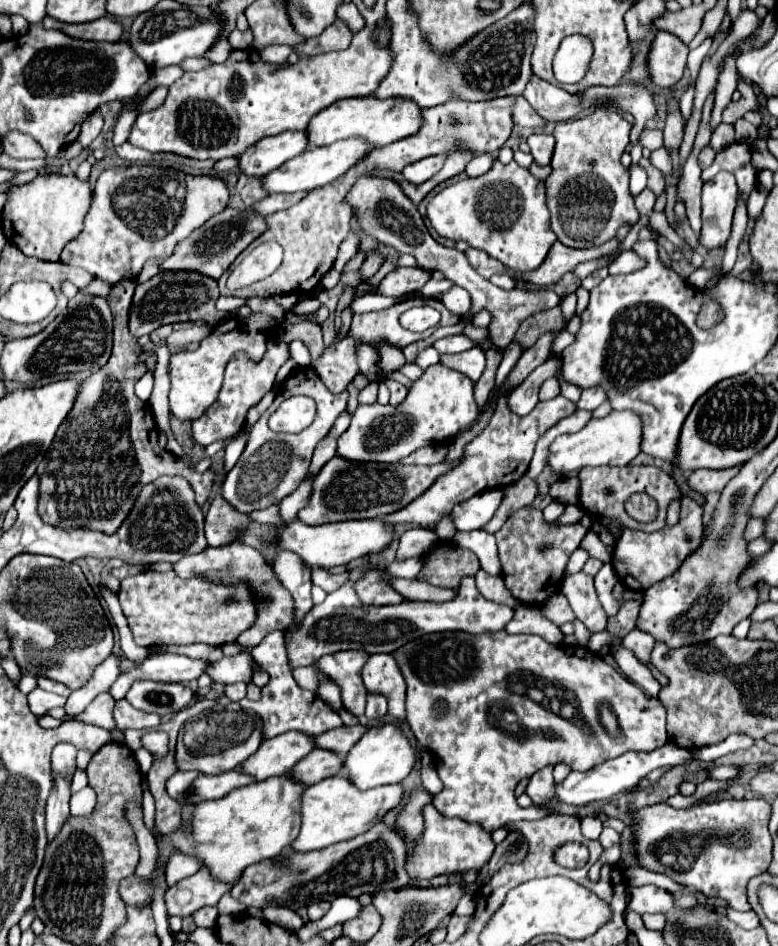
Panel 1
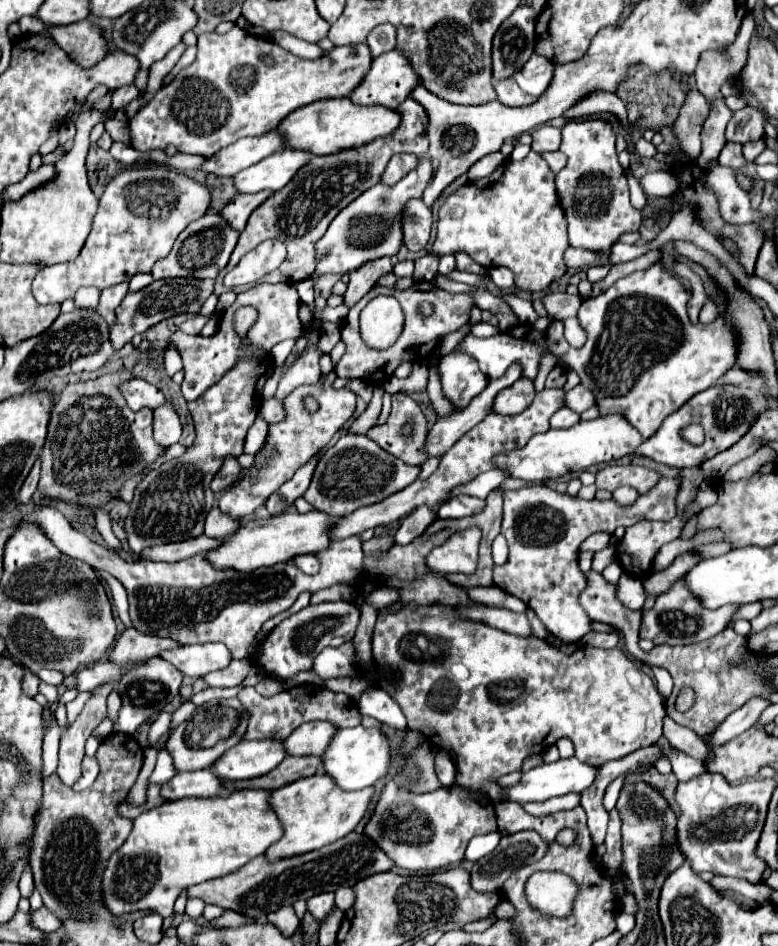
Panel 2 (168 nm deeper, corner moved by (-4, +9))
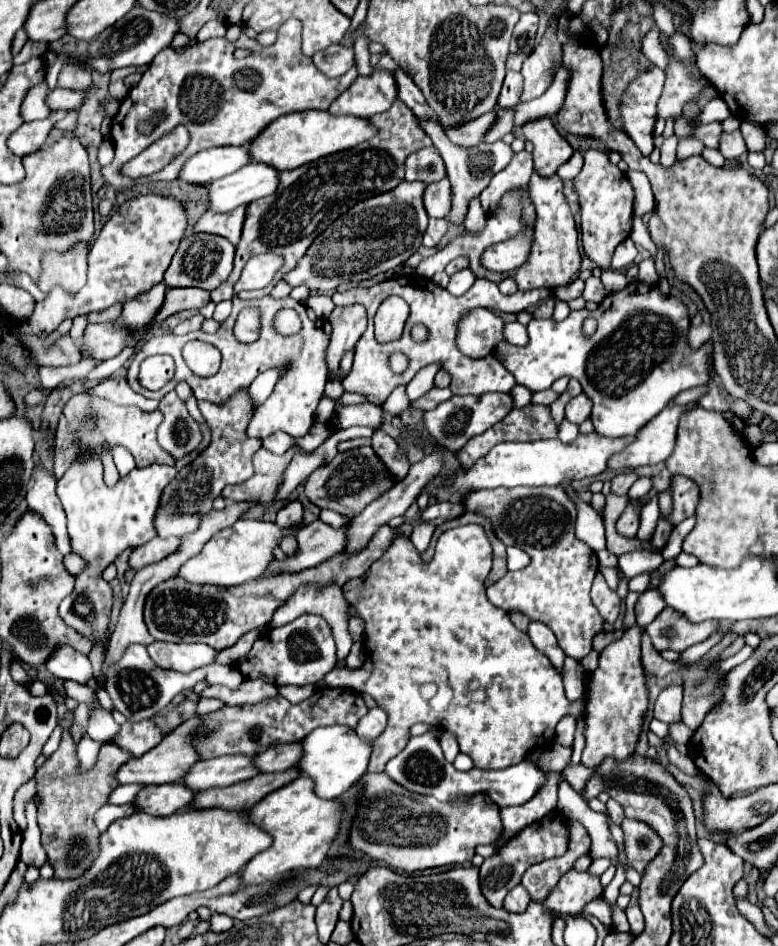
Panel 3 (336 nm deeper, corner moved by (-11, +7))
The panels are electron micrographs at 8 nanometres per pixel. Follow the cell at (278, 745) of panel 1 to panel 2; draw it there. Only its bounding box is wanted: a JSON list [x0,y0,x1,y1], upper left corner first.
[212,741,284,781]

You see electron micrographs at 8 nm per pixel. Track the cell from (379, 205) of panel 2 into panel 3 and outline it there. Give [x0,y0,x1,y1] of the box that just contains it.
[283,181,427,293]

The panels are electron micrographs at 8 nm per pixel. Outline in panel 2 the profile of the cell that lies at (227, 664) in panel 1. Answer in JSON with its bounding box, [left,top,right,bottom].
[160,643,232,679]

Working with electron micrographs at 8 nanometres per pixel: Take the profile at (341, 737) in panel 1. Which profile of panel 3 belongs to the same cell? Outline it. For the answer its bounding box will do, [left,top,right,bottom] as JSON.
[255,741,301,771]

